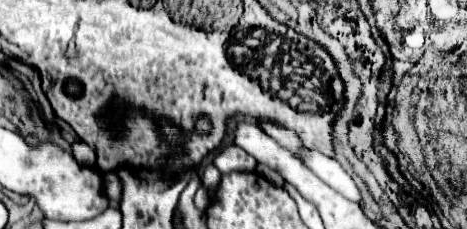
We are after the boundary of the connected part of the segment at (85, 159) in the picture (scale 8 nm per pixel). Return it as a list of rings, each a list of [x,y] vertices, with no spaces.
[[[83,140],[73,142],[73,144],[71,144],[71,152],[73,152],[73,156],[75,156],[77,160],[81,160],[83,164],[87,164],[87,166],[95,166],[95,158],[97,158],[97,154],[95,154],[95,150],[93,150],[87,142],[83,142]]]

